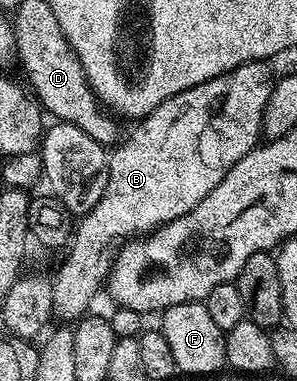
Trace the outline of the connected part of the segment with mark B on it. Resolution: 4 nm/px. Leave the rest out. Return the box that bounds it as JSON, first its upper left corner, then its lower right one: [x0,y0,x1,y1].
[52,62,275,321]

